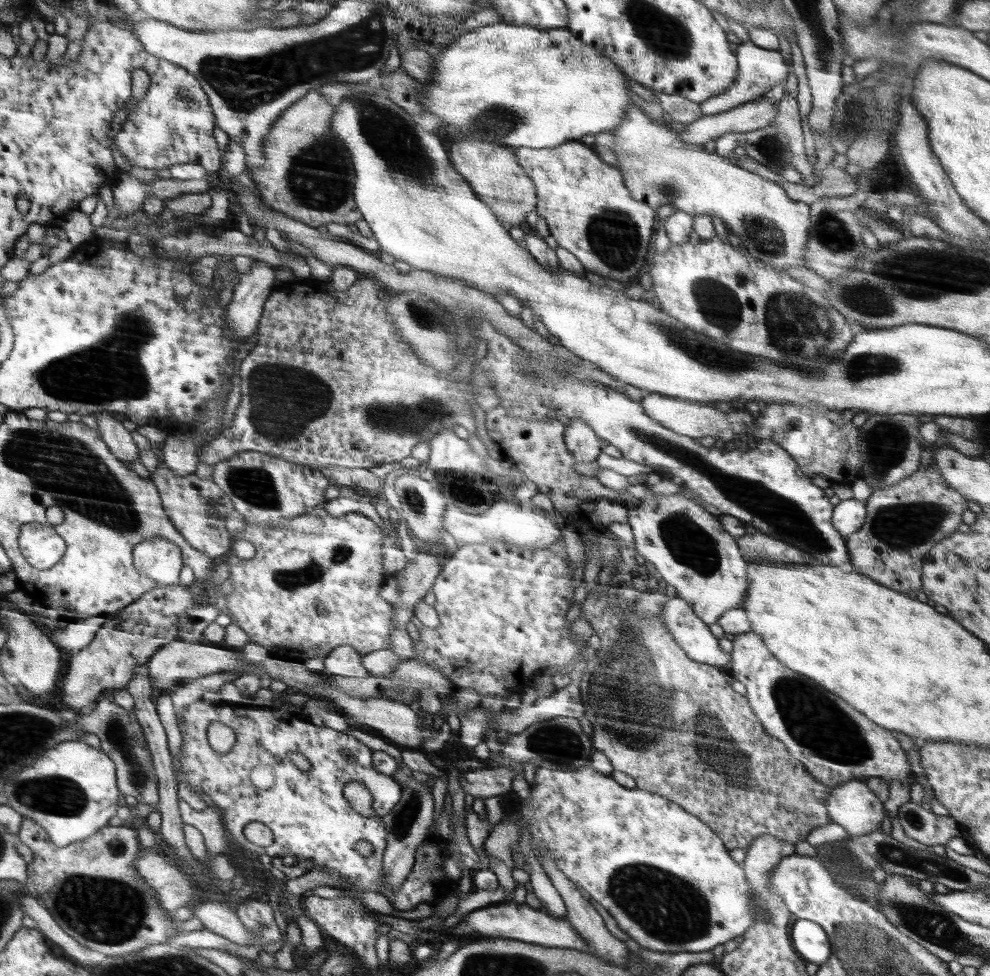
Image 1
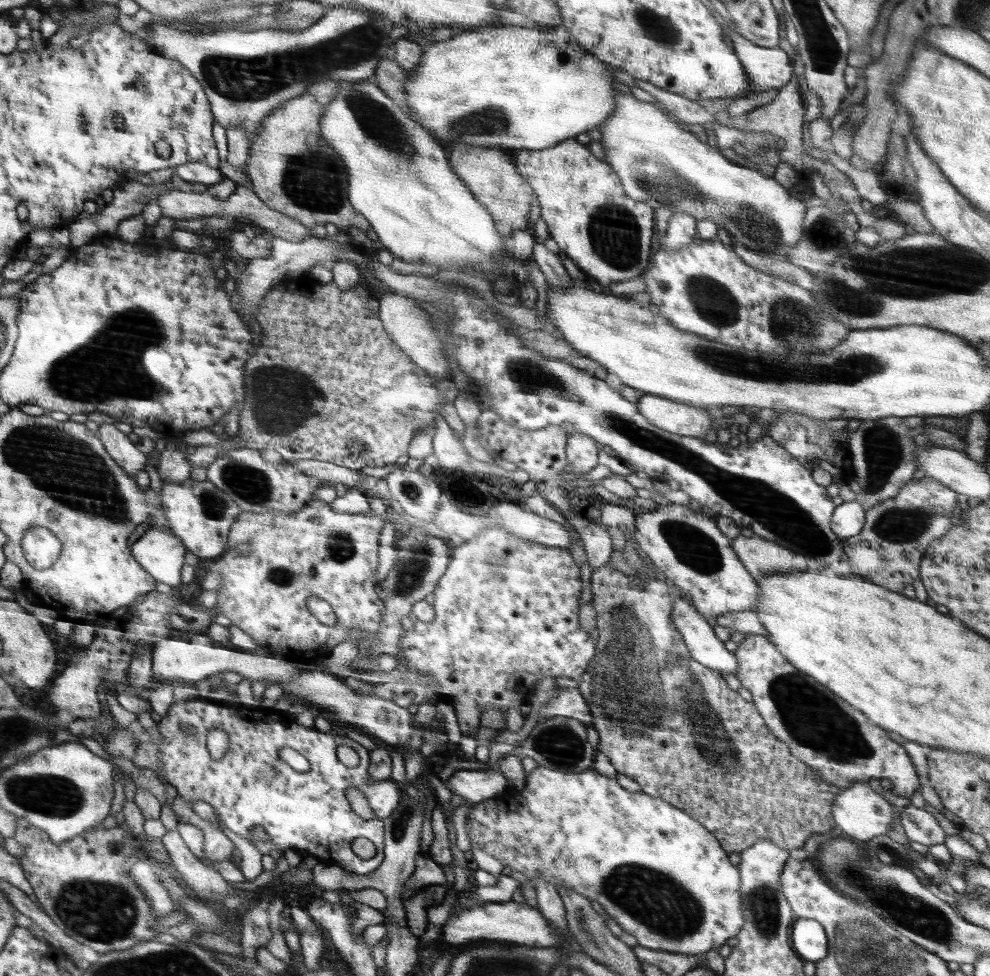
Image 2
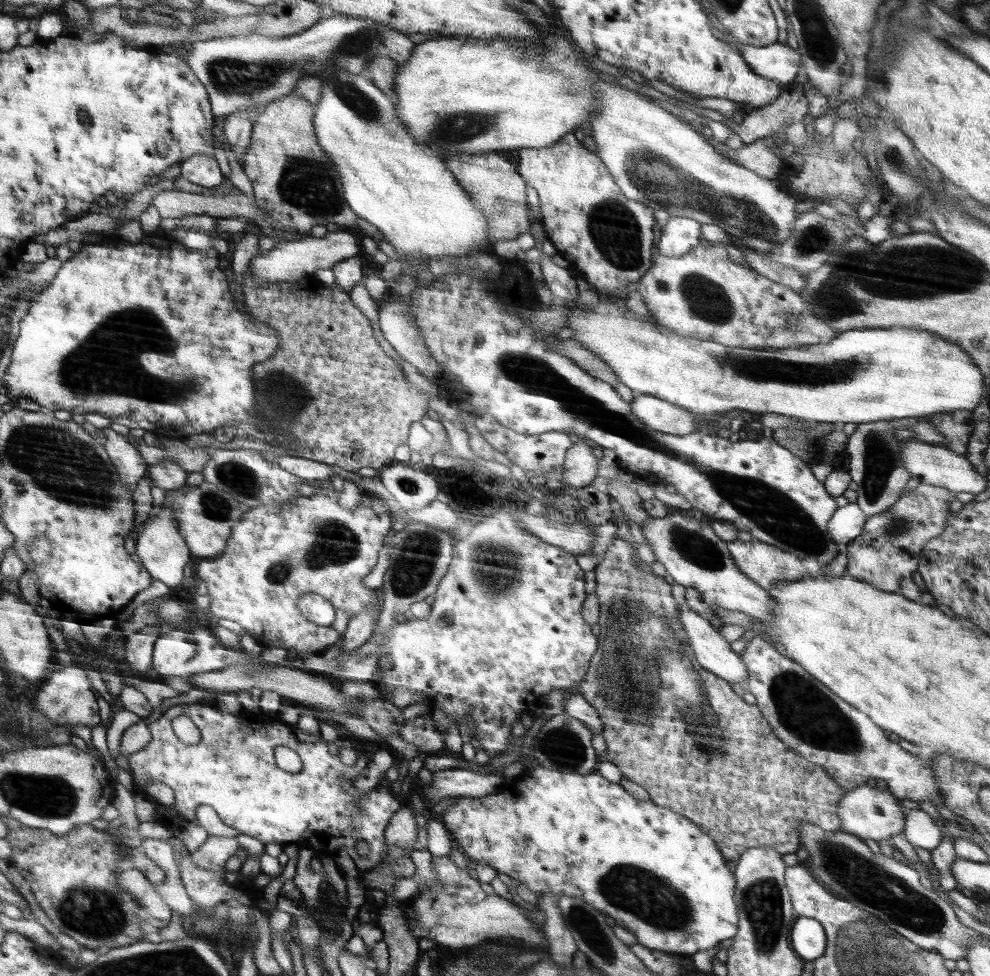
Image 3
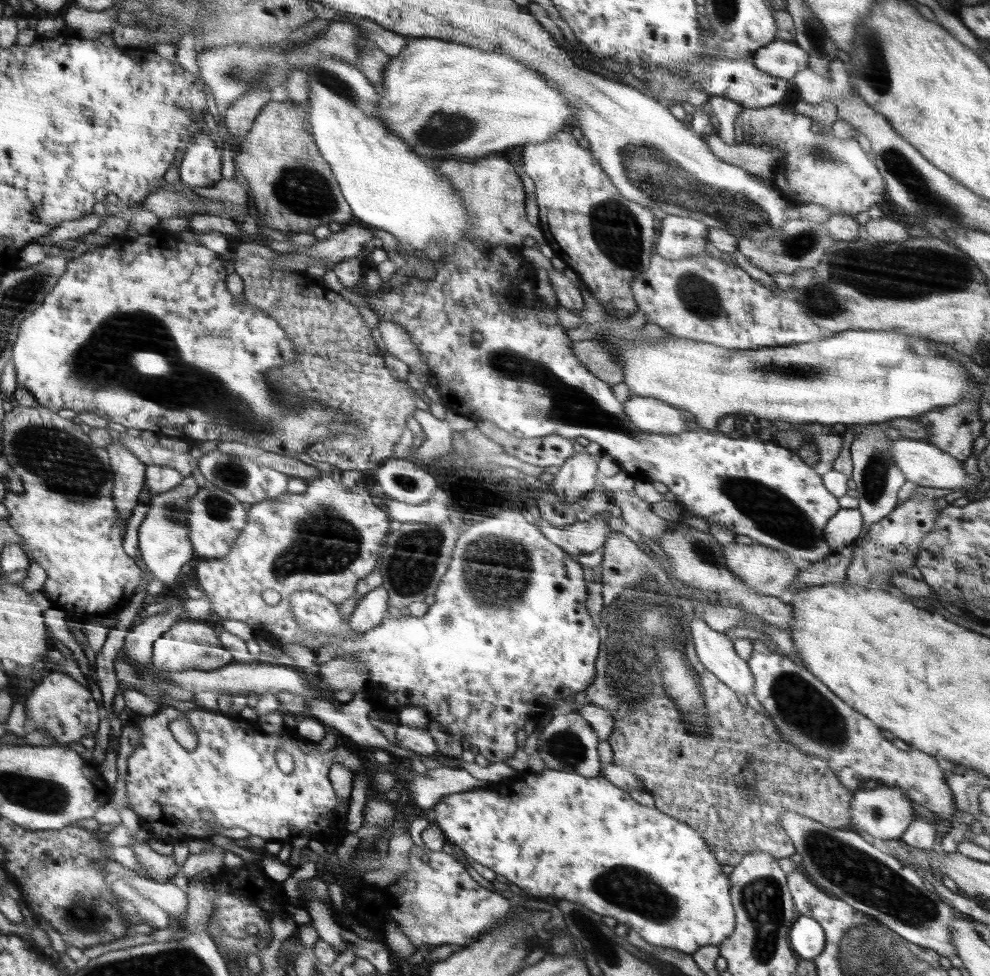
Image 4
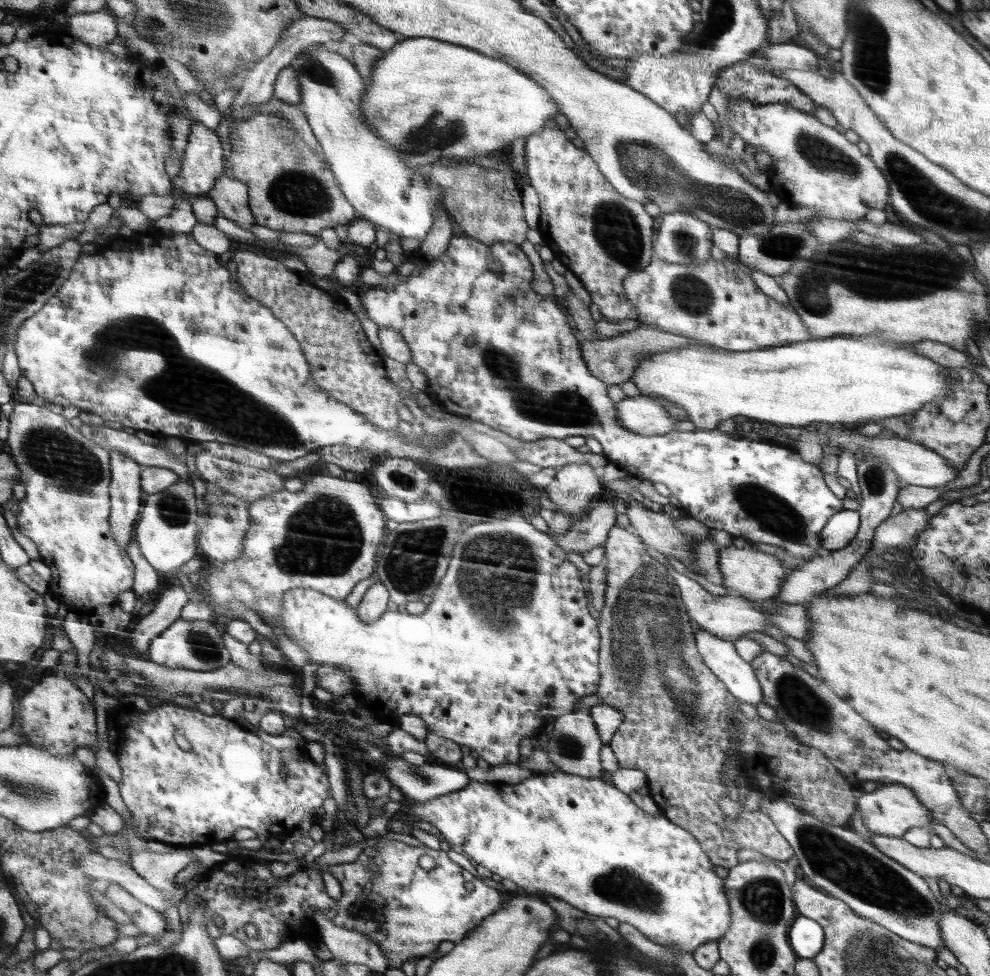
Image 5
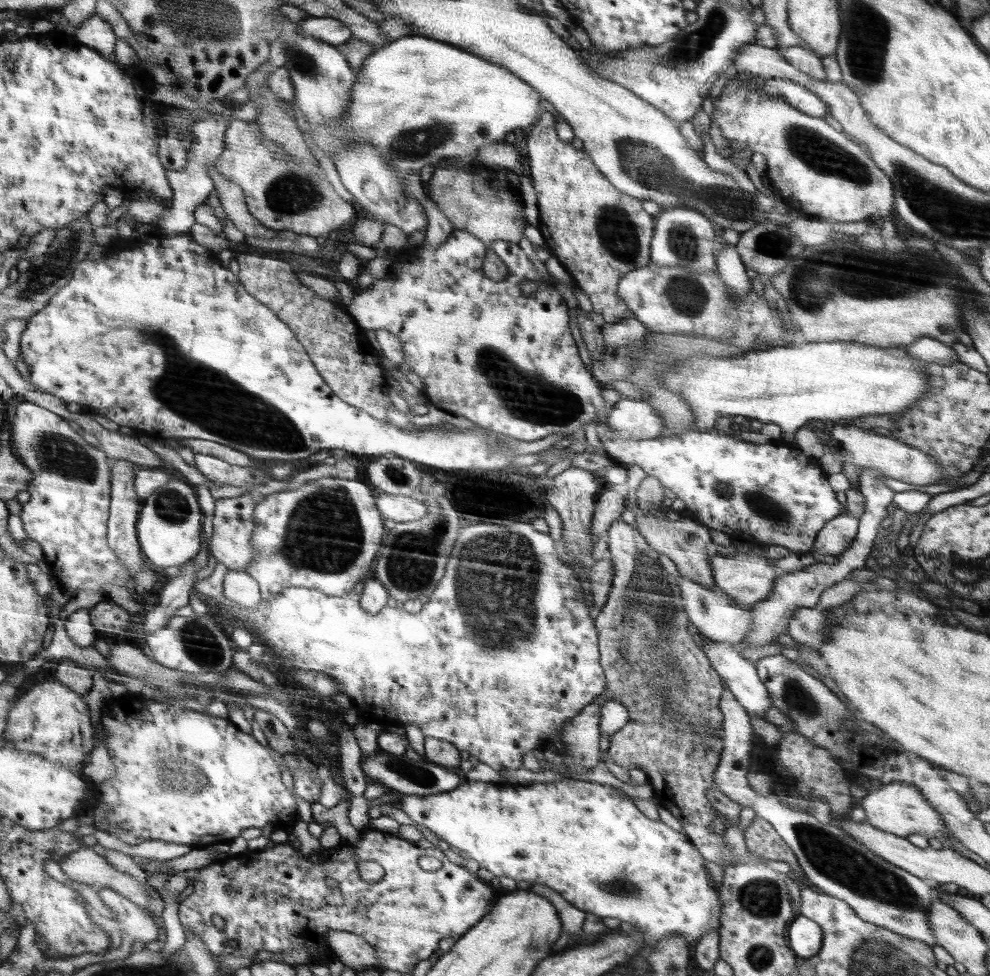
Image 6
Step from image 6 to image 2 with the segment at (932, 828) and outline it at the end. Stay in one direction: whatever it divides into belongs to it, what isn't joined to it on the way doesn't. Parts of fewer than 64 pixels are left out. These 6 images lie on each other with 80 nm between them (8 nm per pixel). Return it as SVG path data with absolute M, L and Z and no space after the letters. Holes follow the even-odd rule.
M857 782L850 788L842 789L841 793L834 799L831 811L842 834L859 842L864 842L877 836L886 835L888 830L893 830L894 810L892 808L893 805L871 789L870 785Z

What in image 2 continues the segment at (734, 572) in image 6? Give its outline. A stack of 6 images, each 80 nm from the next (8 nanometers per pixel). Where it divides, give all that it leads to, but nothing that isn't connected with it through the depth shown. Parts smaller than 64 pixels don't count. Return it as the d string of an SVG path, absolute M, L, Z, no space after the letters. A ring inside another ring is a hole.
M760 536L731 539L732 550L754 580L774 572L802 572L808 559Z

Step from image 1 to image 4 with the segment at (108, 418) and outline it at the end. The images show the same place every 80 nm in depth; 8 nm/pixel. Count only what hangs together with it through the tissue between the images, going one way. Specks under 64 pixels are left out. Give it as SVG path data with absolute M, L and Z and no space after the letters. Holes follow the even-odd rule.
M114 442L105 449L109 450L110 462L113 462L113 470L116 476L115 502L119 508L124 523L133 517L138 498L144 489L144 470L146 463L133 453L124 443Z

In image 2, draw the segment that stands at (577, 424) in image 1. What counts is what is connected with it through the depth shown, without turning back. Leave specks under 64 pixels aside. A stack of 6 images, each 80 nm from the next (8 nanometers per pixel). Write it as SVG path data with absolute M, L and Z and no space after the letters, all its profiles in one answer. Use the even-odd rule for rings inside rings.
M576 430L568 435L565 455L567 456L569 470L575 474L590 472L596 466L596 441L588 434Z

